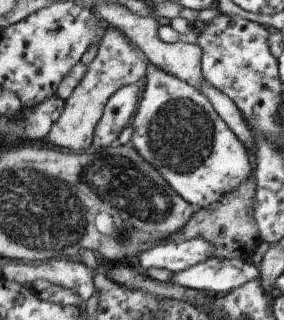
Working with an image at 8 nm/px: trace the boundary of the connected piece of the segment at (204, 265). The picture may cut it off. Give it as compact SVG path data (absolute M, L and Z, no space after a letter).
M211 257L191 268L172 273L168 282L184 289L216 295L254 280L259 282L259 279L259 268L250 260Z

